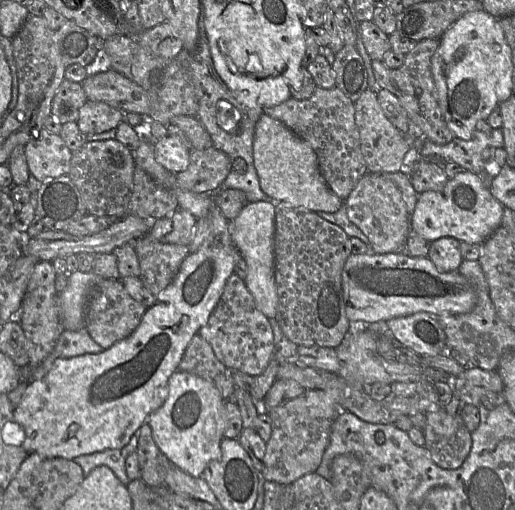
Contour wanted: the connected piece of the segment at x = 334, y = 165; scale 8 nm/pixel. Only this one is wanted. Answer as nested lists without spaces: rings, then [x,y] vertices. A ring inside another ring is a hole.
[[[317,86],[310,98],[297,100],[291,97],[278,105],[264,108],[263,113],[281,121],[311,145],[322,176],[341,200],[349,196],[359,179],[368,172],[360,149],[354,102],[337,86],[331,89]]]

